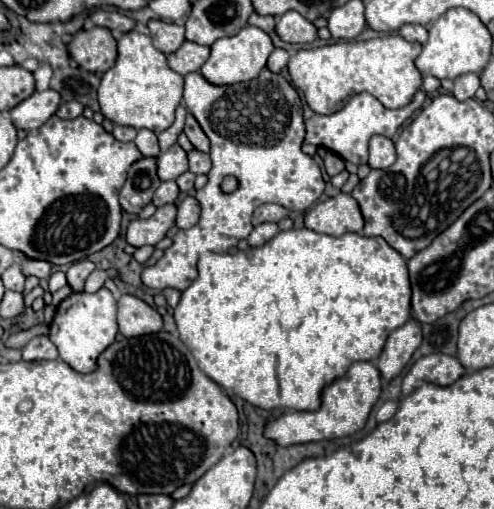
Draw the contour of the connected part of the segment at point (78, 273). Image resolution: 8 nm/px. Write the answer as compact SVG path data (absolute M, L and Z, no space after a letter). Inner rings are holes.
M79 261L79 263L73 263L67 271L67 281L69 285L73 287L73 291L83 291L83 283L87 279L87 275L95 269L95 263L91 261Z

